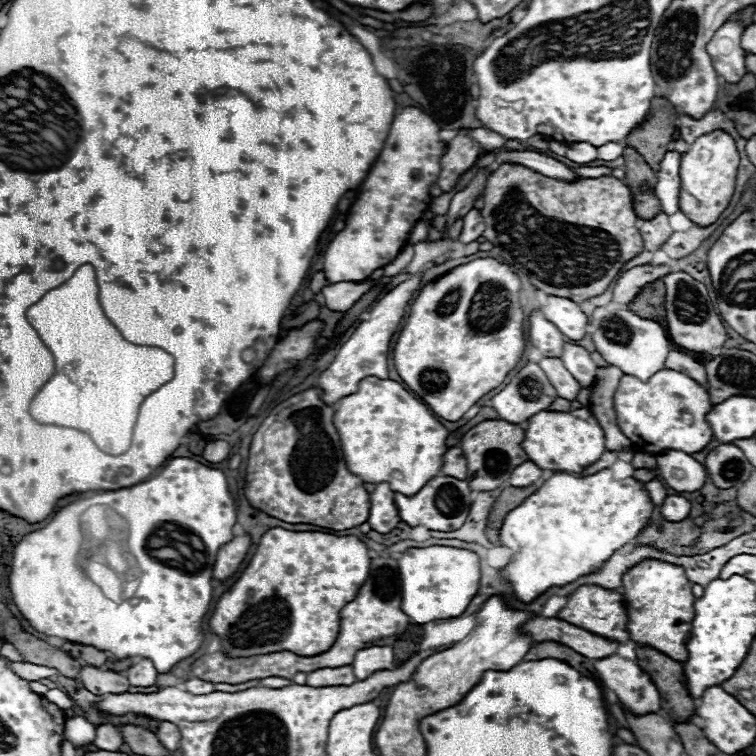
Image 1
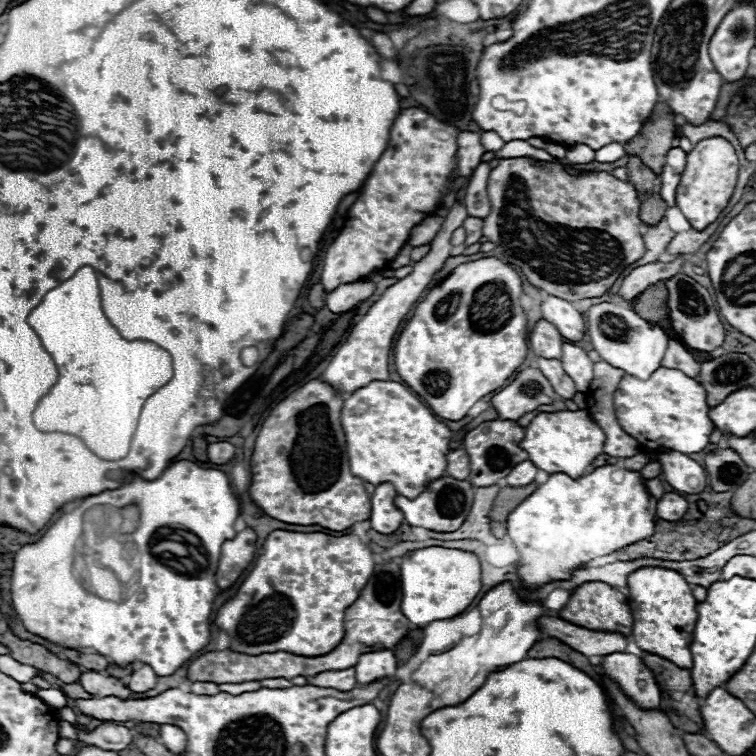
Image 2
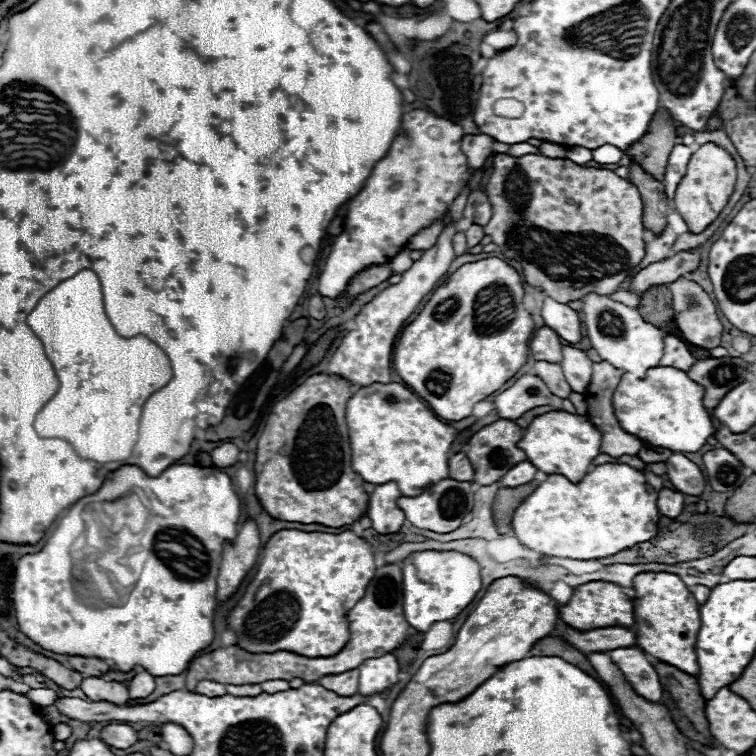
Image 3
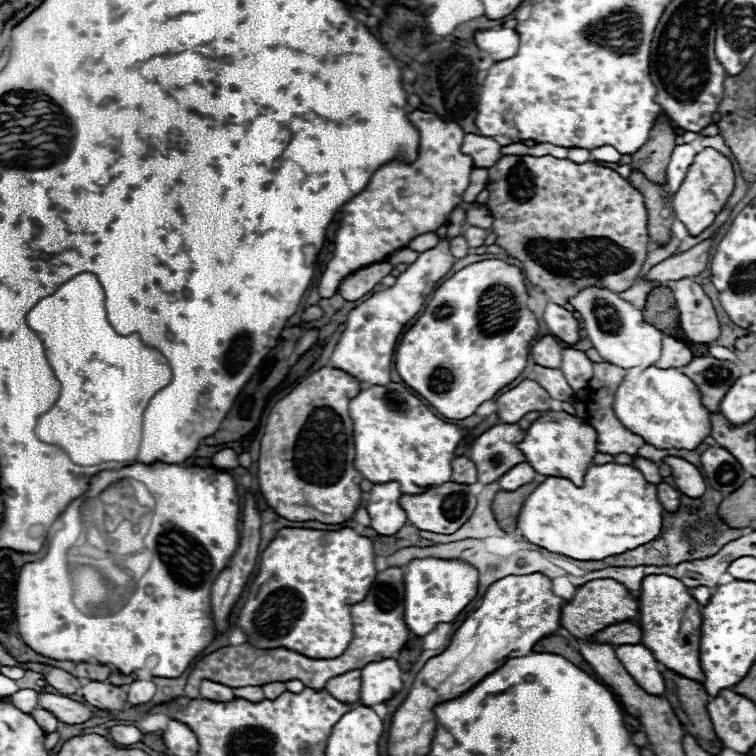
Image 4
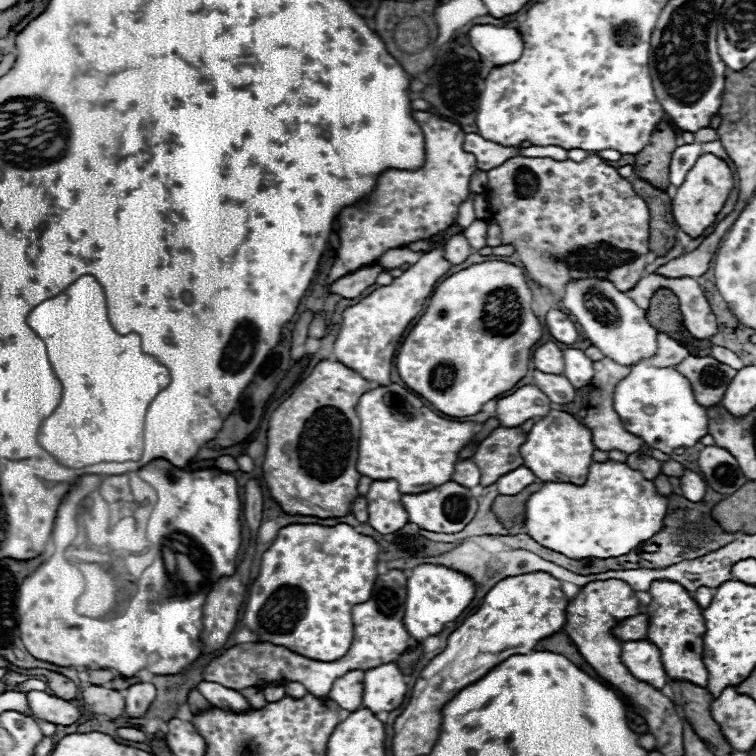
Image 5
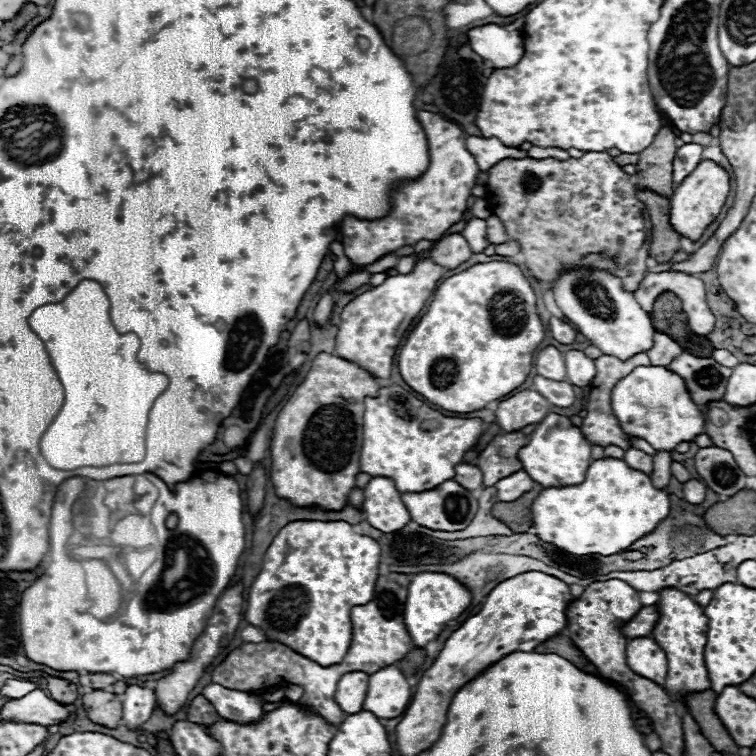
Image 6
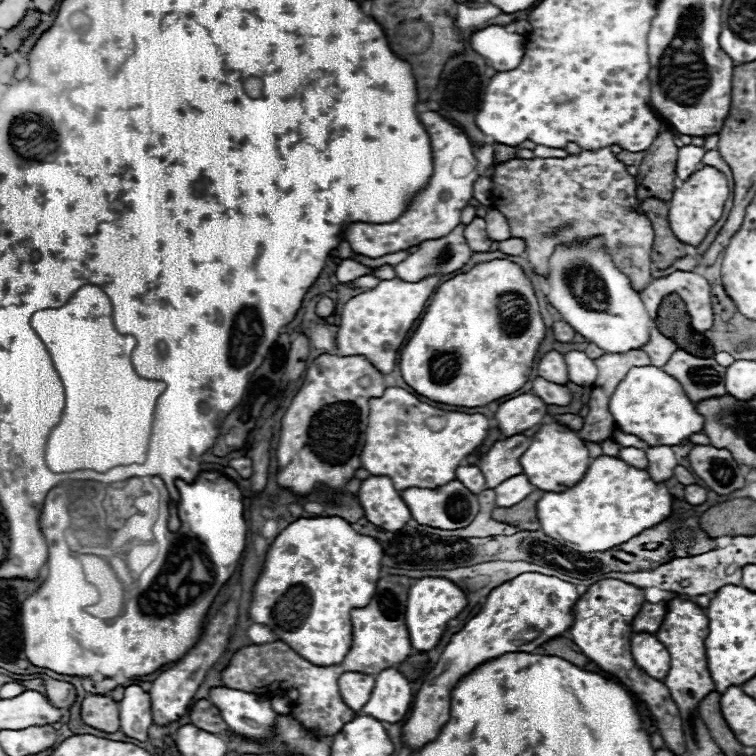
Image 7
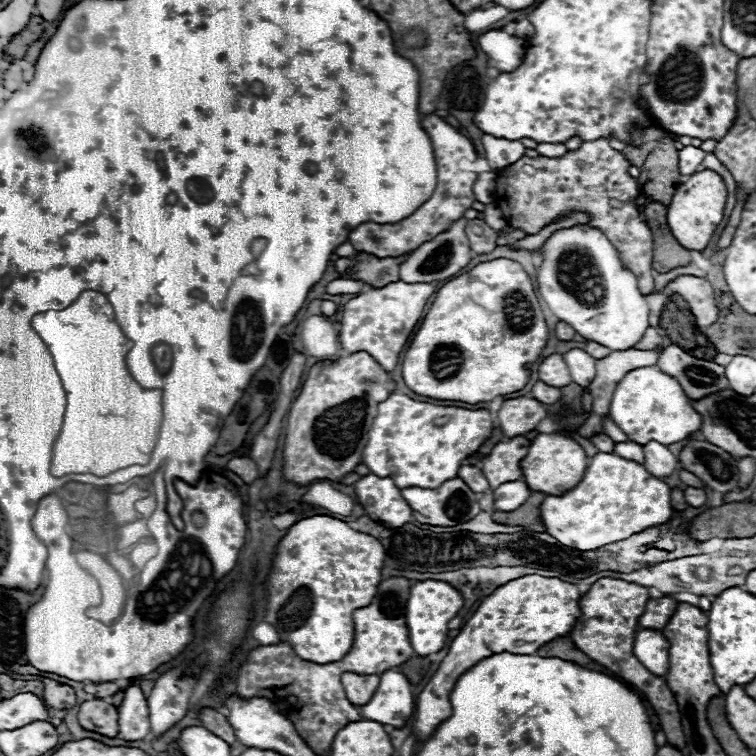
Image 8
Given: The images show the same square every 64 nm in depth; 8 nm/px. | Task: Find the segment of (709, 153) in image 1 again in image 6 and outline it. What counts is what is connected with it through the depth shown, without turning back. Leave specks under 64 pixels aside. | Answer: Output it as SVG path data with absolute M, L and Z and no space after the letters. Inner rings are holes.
M702 160L700 166L696 166L696 170L692 170L692 174L688 174L688 178L684 178L684 182L674 190L674 194L670 198L670 222L672 222L674 230L690 240L698 240L702 236L702 232L720 214L728 192L730 192L728 172L722 166L718 166L714 160Z

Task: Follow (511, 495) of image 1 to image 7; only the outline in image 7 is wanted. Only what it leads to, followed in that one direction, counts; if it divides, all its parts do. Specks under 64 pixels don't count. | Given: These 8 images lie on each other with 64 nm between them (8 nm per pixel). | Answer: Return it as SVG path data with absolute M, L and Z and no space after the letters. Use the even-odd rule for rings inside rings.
M534 488L528 498L518 502L516 506L510 508L500 508L496 506L492 510L492 518L498 522L506 522L510 526L520 526L520 530L540 530L540 522L536 518L536 502L542 498L544 490Z

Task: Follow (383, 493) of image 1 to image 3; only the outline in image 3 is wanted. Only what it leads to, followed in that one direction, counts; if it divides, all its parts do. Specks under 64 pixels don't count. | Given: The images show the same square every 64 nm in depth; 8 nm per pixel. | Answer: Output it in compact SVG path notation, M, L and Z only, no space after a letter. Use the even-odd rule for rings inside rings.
M396 482L378 484L368 500L368 518L372 520L372 528L378 534L394 534L404 524L404 512L398 508L396 500L400 498L400 490Z

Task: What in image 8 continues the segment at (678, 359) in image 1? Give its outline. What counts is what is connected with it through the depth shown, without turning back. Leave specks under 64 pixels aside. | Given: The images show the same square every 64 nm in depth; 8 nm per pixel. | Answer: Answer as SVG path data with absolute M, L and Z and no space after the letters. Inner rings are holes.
M648 328L644 338L636 344L636 350L660 350L662 348L662 352L664 352L670 344L672 342L668 338L662 338L656 328Z

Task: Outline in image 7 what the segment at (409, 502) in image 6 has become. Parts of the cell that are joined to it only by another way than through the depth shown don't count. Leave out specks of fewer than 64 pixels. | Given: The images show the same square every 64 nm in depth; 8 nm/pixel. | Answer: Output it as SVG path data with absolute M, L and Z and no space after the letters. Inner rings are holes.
M452 480L444 486L438 486L434 490L420 490L420 488L410 488L410 490L404 490L402 494L402 500L406 502L406 506L410 508L410 514L412 518L418 522L418 524L424 524L424 526L432 526L432 528L442 528L442 530L456 530L456 528L464 528L468 526L474 516L478 514L478 498L476 494L472 494L462 482L458 480Z

